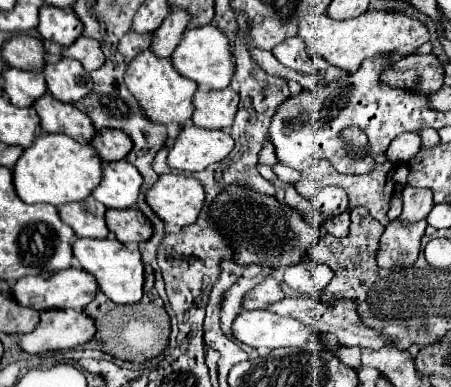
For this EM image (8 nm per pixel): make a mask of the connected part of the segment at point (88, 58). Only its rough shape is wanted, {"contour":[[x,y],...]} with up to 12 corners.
{"contour":[[80,36],[62,56],[78,60],[86,72],[104,64],[100,42]]}

